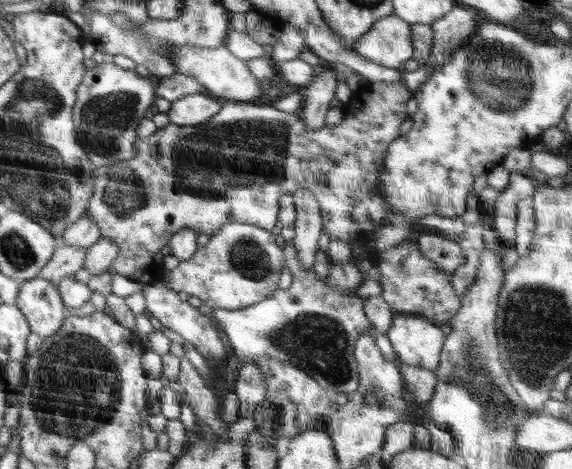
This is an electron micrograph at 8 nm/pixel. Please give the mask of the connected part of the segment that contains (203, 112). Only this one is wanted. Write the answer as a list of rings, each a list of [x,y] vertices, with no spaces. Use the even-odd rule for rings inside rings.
[[[192,94],[172,102],[167,112],[169,121],[179,126],[191,126],[208,121],[222,105],[206,94]]]

